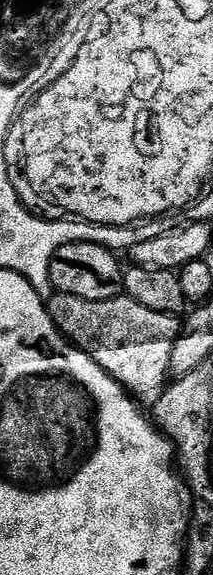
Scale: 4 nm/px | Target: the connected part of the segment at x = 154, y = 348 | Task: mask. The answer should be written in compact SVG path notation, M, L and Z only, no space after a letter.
M55 292L46 305L60 332L112 376L136 404L149 410L161 398L169 383L173 346L181 331L179 316L149 310L149 306L141 306L141 302L126 294L89 302L73 298L73 294Z

